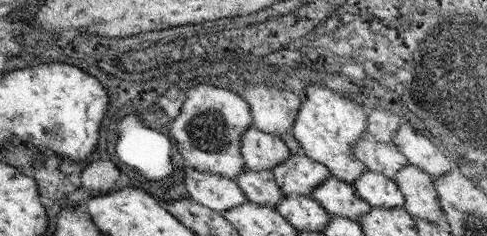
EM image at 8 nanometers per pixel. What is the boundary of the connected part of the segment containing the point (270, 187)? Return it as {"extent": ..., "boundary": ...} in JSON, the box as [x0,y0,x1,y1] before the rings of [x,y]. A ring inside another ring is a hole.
{"extent":[235,167,284,209],"boundary":[[[246,167],[235,180],[247,197],[247,201],[257,202],[258,205],[270,205],[275,209],[284,196],[273,172],[268,169],[252,171]]]}

